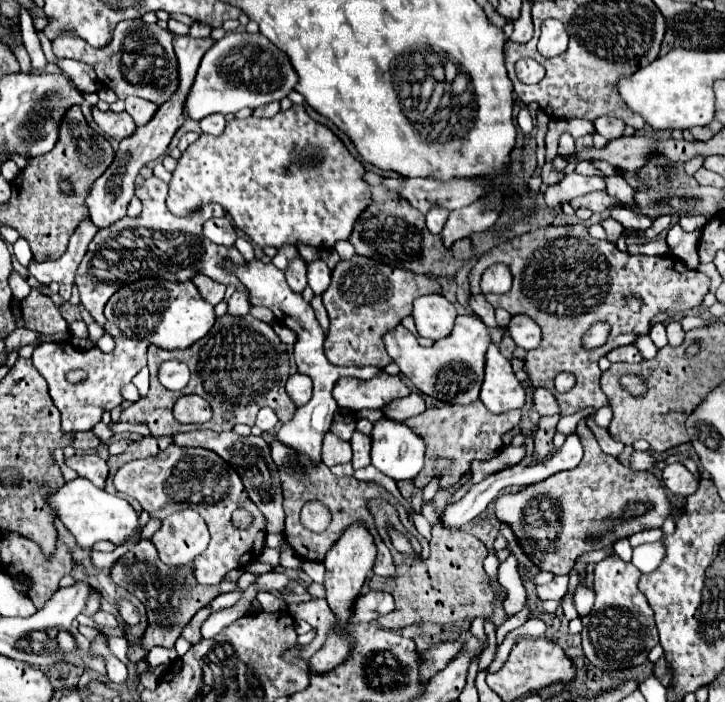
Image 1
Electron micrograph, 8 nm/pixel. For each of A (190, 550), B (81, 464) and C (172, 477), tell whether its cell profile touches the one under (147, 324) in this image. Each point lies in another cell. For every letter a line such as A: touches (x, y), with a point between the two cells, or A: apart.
A: apart
B: apart
C: apart

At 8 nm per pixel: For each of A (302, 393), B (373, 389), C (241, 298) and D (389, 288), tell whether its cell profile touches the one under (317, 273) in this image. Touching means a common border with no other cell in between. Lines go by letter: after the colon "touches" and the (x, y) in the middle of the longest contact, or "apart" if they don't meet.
A: apart
B: apart
C: apart
D: touches (329, 282)

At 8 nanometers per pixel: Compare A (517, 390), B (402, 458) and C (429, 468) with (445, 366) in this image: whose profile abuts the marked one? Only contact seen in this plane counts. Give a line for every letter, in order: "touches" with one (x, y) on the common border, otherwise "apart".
A: touches (484, 370)
B: apart
C: touches (462, 404)

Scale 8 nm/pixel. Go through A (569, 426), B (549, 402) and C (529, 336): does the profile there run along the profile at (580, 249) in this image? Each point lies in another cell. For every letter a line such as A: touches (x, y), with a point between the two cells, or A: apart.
A: touches (575, 412)
B: touches (553, 395)
C: touches (536, 323)

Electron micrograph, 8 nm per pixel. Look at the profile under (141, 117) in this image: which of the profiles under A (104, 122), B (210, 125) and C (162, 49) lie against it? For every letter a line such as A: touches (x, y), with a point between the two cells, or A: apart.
A: touches (131, 117)
B: apart
C: touches (143, 99)

